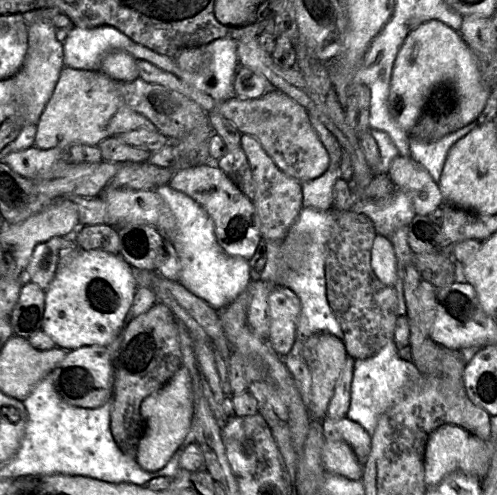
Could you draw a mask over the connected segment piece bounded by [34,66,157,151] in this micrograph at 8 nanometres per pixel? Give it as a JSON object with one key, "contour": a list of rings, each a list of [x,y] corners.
{"contour":[[[64,66],[53,93],[36,126],[34,147],[67,150],[74,144],[97,146],[108,137],[135,129],[157,130],[147,118],[132,110],[120,93],[120,82],[100,70],[79,70]]]}

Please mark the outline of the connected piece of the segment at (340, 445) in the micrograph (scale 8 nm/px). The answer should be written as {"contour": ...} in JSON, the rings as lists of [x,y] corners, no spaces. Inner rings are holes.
{"contour":[[[324,437],[321,453],[324,470],[348,478],[362,478],[362,464],[356,458],[352,448],[343,441],[328,441]]]}

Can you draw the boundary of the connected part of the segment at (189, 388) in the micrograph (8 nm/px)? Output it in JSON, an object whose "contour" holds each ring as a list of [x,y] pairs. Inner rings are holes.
{"contour":[[[183,365],[159,390],[148,396],[141,404],[140,412],[144,421],[144,433],[138,445],[136,460],[146,471],[162,469],[184,442],[190,431],[194,413],[193,379]]]}

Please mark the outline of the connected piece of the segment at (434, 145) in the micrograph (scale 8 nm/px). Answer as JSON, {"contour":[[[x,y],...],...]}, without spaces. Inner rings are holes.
{"contour":[[[473,121],[455,132],[433,141],[424,141],[410,137],[410,156],[419,163],[430,174],[434,182],[438,184],[451,147],[478,125],[480,125],[479,122]]]}

